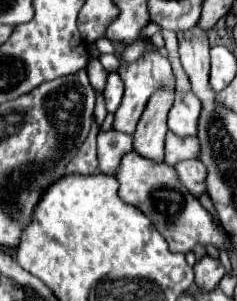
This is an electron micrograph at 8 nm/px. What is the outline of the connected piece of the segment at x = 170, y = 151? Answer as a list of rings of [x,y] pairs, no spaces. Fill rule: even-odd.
[[[168,130],[166,134],[166,142],[164,142],[164,154],[166,154],[166,162],[170,166],[174,166],[180,160],[188,160],[188,158],[196,158],[198,154],[198,138],[196,136],[176,136],[172,134],[172,130]]]

